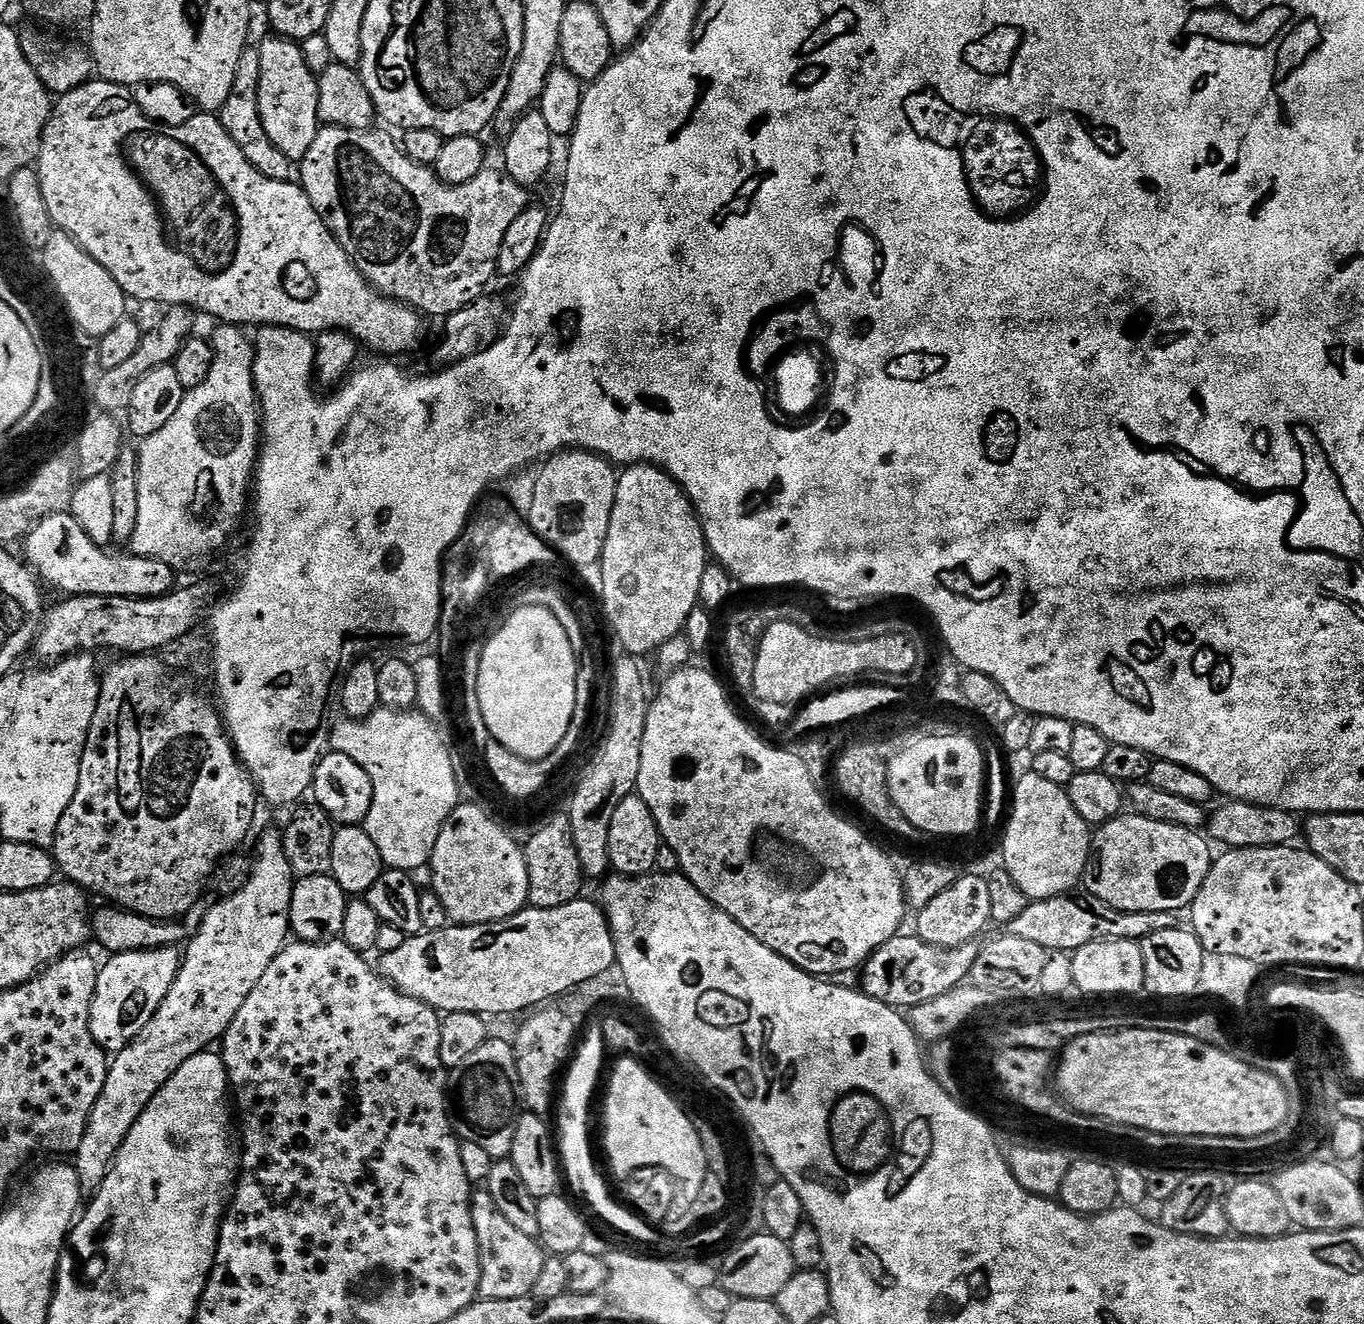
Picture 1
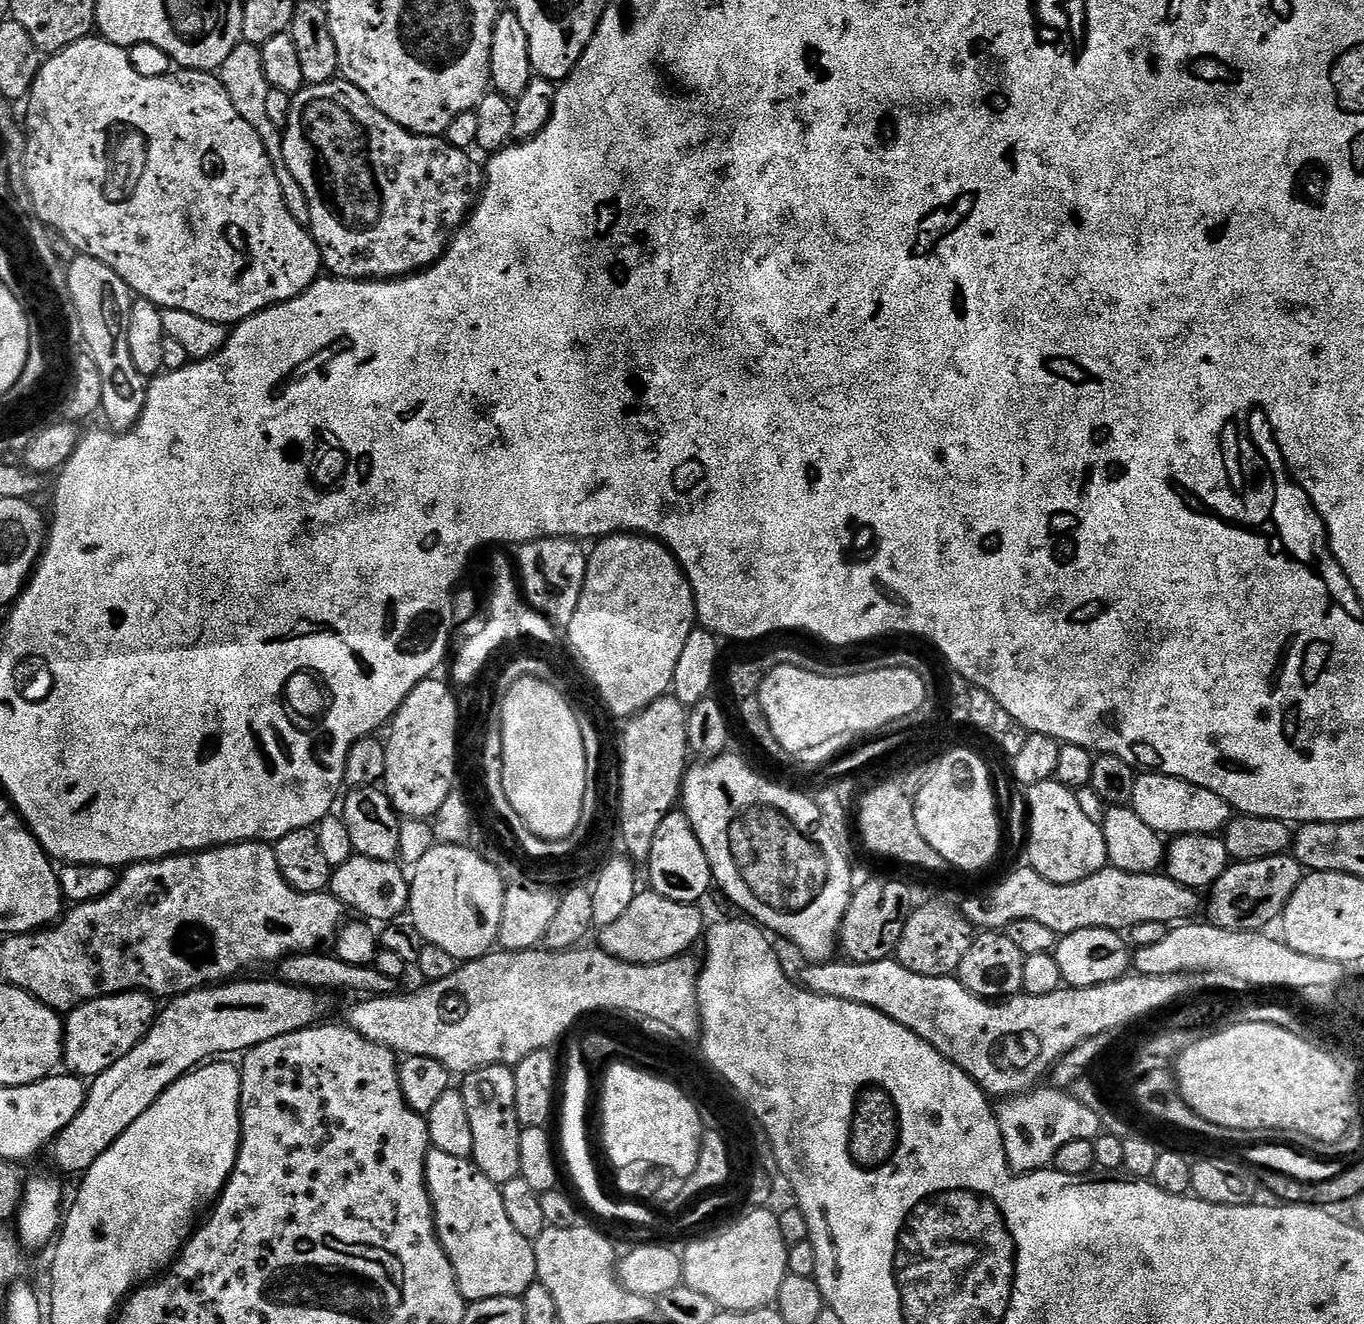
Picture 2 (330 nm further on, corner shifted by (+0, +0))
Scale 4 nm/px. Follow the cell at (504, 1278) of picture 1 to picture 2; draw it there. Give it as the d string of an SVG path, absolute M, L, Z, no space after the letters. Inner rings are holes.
M435 1150L429 1151L426 1171L436 1234L450 1258L465 1301L523 1297L525 1290L537 1283L533 1241L514 1230L502 1203L500 1185L490 1182L471 1159L454 1158L454 1154Z

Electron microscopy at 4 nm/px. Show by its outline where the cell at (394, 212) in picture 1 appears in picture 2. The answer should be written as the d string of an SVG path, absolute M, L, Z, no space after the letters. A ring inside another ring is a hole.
M337 78L326 82L325 84L309 84L303 88L301 92L297 92L292 97L292 105L290 106L290 114L288 115L288 125L283 128L284 133L284 153L286 154L286 166L290 166L290 174L294 174L294 178L298 182L298 186L302 186L302 192L306 194L306 202L310 206L310 231L312 239L316 241L316 244L320 247L320 259L323 267L328 268L333 277L338 280L395 280L397 278L403 278L405 276L411 276L417 272L424 271L425 268L432 267L441 256L448 250L449 244L452 242L453 236L464 227L464 221L468 219L473 208L476 207L486 183L486 172L476 160L471 160L469 153L463 148L455 148L448 144L447 139L438 136L419 136L414 134L410 130L406 130L402 126L398 126L398 122L394 122L390 118L386 118L386 114L382 114L382 110L378 110L374 106L374 102L370 102L370 98L366 98L366 94L362 94L362 90L358 90L358 86L354 86L351 82L343 78Z

